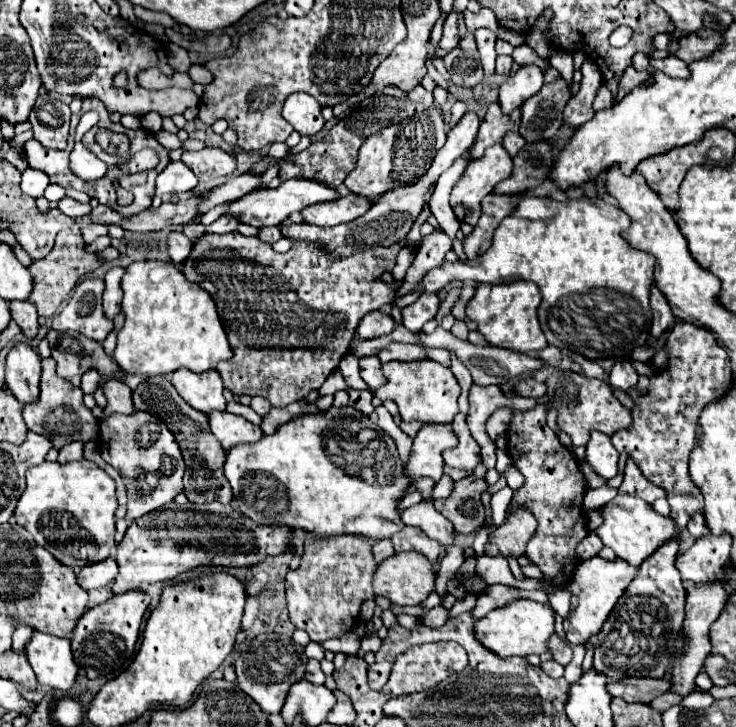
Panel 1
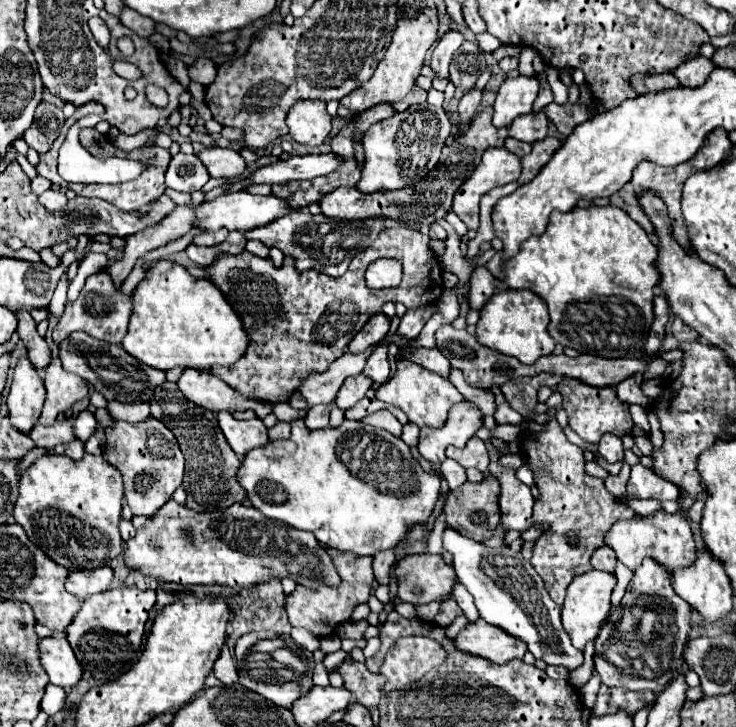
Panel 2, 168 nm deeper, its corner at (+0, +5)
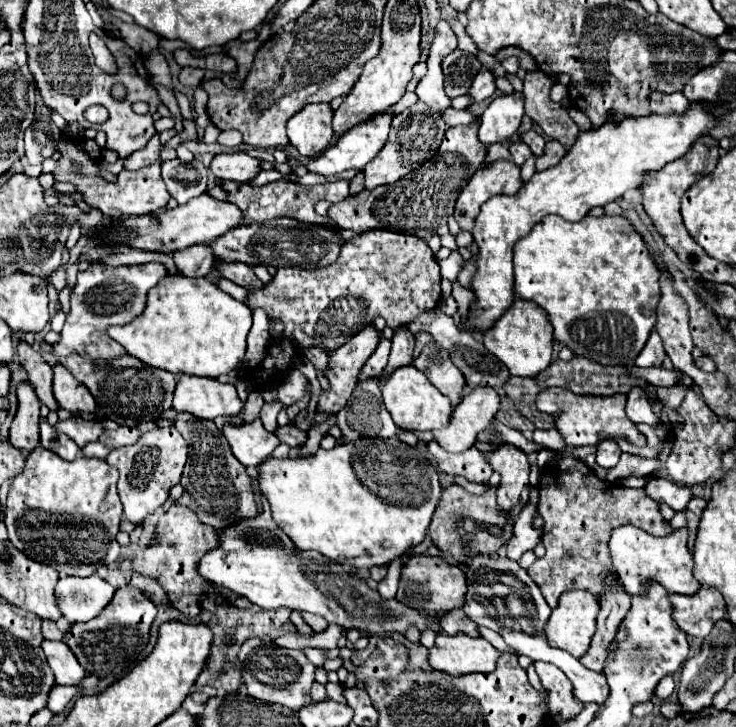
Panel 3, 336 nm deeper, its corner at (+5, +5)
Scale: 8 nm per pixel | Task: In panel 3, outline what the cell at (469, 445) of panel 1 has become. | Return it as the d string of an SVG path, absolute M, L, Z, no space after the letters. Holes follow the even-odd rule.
M433 440L433 442L429 442L429 450L437 458L439 468L445 474L463 476L469 482L485 482L493 474L491 464L487 462L485 454L481 454L477 450L477 446L471 446L469 450L461 452L461 454L449 454L449 452L441 450L441 446Z

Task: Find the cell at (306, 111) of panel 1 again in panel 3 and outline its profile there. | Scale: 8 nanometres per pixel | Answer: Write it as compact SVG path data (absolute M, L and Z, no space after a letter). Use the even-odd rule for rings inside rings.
M319 102L305 106L295 116L289 118L287 136L301 156L313 158L331 144L331 116L333 110L329 108L329 104Z

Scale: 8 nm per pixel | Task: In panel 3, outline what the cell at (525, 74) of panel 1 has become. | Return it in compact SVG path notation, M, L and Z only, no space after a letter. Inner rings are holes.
M521 92L495 98L481 116L479 140L489 146L493 142L501 142L513 136L525 114L523 104L525 104L525 98Z

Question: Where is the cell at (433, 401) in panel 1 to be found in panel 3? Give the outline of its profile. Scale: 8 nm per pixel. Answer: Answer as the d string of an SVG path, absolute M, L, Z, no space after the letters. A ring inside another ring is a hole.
M413 364L401 366L389 376L383 388L383 404L389 410L393 422L405 430L435 430L445 428L449 424L451 414L449 398L443 396Z

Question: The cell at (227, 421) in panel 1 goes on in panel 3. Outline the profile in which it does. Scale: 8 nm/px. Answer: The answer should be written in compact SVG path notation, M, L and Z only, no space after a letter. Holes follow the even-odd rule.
M259 416L251 424L223 424L223 436L243 466L257 466L279 444L277 436L265 430Z

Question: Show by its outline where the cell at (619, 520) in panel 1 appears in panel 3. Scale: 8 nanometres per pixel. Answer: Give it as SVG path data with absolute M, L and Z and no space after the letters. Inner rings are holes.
M619 526L611 532L609 540L611 562L619 572L625 590L633 596L647 580L655 580L669 592L693 594L699 590L699 580L693 576L693 554L687 548L687 528L677 528L663 538L655 538L637 526Z

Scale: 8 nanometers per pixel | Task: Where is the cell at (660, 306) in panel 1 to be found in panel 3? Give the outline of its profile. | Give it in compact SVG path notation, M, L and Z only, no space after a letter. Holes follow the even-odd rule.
M653 330L651 336L649 336L649 340L647 340L647 344L645 344L645 348L635 358L635 366L643 366L643 368L647 368L647 366L661 366L663 358L665 358L663 342L661 342L657 330Z

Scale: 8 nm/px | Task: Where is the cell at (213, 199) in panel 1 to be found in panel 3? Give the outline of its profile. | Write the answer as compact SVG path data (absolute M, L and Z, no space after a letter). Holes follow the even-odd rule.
M383 112L383 114L377 114L371 122L361 122L361 124L357 124L353 130L341 134L339 140L337 140L331 148L327 148L323 154L319 154L317 158L311 158L311 160L307 162L307 170L313 172L313 174L321 174L321 176L325 176L325 178L335 176L335 174L341 174L341 172L345 172L345 170L349 170L349 168L363 170L365 164L367 164L369 160L373 160L373 158L377 156L377 152L383 148L383 144L385 144L385 140L387 140L387 134L389 134L391 118L393 118L391 114Z

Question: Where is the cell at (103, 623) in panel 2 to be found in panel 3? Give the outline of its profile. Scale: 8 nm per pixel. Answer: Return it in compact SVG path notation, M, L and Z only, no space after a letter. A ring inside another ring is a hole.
M125 586L115 590L113 600L101 610L99 616L95 616L89 622L79 622L69 628L65 634L67 646L83 666L87 674L95 674L101 682L103 688L113 684L115 680L123 678L137 662L145 658L145 646L149 642L149 628L151 622L157 614L155 604L139 590L133 586Z

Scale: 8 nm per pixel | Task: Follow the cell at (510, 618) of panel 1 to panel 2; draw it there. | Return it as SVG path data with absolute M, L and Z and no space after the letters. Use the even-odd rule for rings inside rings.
M482 618L474 624L468 624L454 638L454 644L458 650L486 658L494 664L506 664L514 658L522 658L528 650L522 640L508 636L504 630L484 622Z

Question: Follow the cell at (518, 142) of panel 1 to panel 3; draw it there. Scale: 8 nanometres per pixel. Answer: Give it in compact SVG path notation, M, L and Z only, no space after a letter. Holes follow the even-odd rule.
M513 142L511 146L509 146L509 152L511 152L511 160L517 164L517 166L521 166L533 152L529 150L529 146L525 146L523 142Z

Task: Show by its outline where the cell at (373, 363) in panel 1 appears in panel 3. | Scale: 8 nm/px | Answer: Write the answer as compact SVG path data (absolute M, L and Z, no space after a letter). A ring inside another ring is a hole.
M381 338L377 350L373 352L373 356L365 362L365 366L361 368L361 376L365 378L375 378L383 372L383 368L387 366L387 358L389 358L389 350L391 350L391 342L387 338Z

